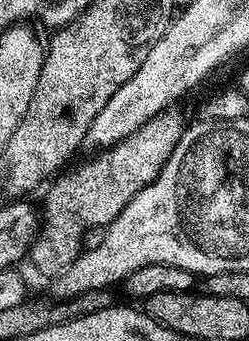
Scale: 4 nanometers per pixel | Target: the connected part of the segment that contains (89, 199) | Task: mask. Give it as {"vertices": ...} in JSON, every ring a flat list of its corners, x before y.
{"vertices":[[166,107,132,134,103,147,98,152,99,156,84,161,79,168,63,171,45,189,46,209,41,209,40,227,28,253,29,263,34,263,40,275,53,278,68,270,79,252,83,251,85,231,94,226,106,227,113,222,120,210,132,202,134,195,158,177,188,127,188,120,182,117,179,108]]}

